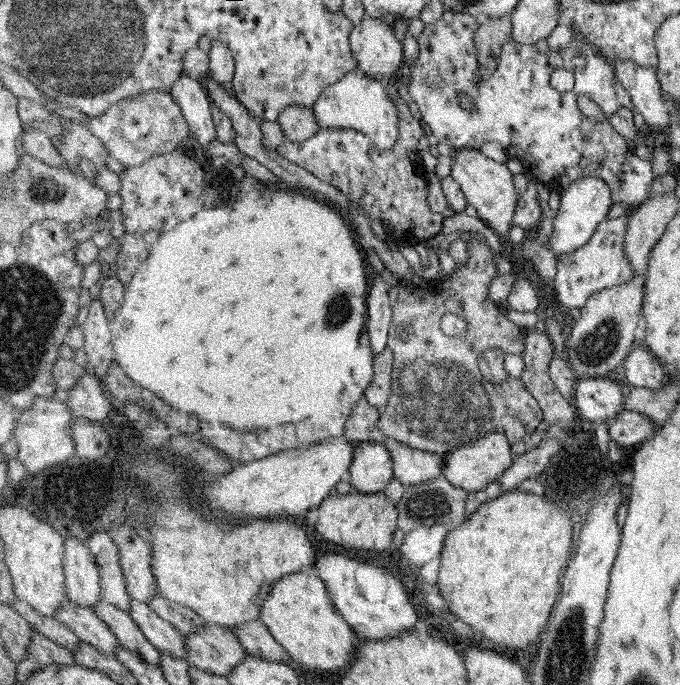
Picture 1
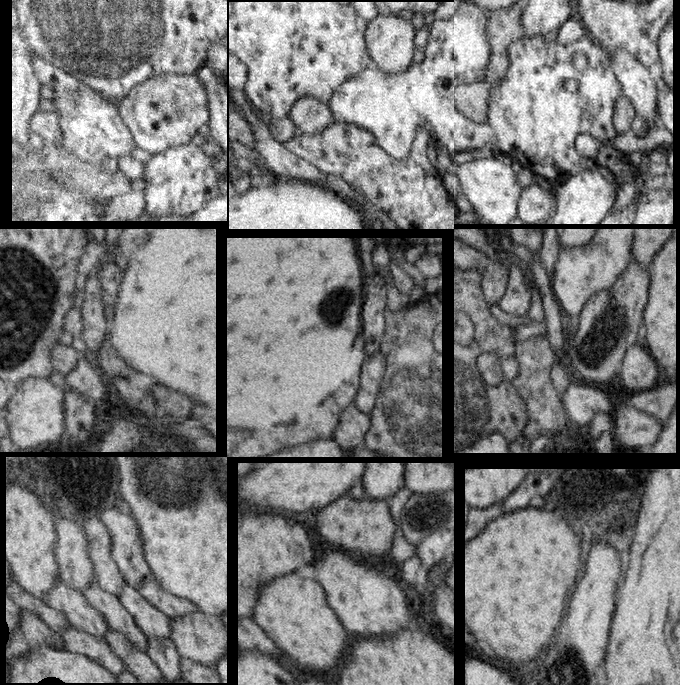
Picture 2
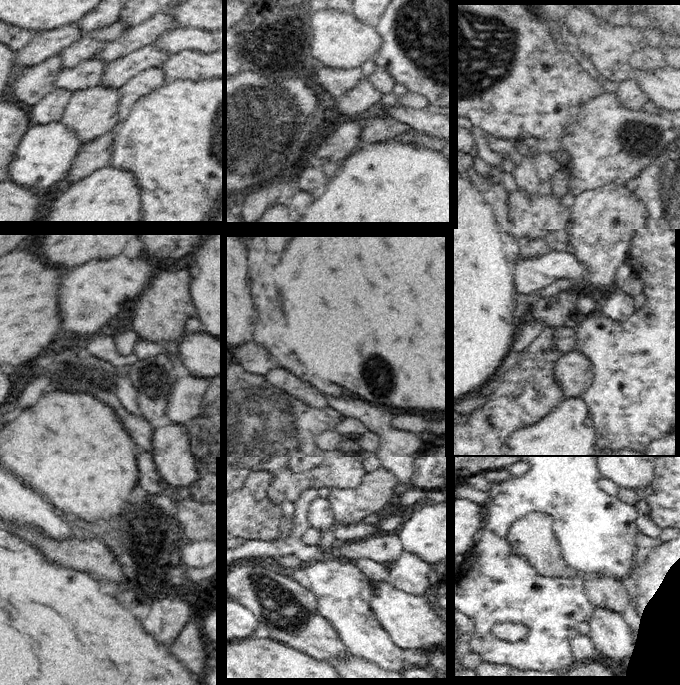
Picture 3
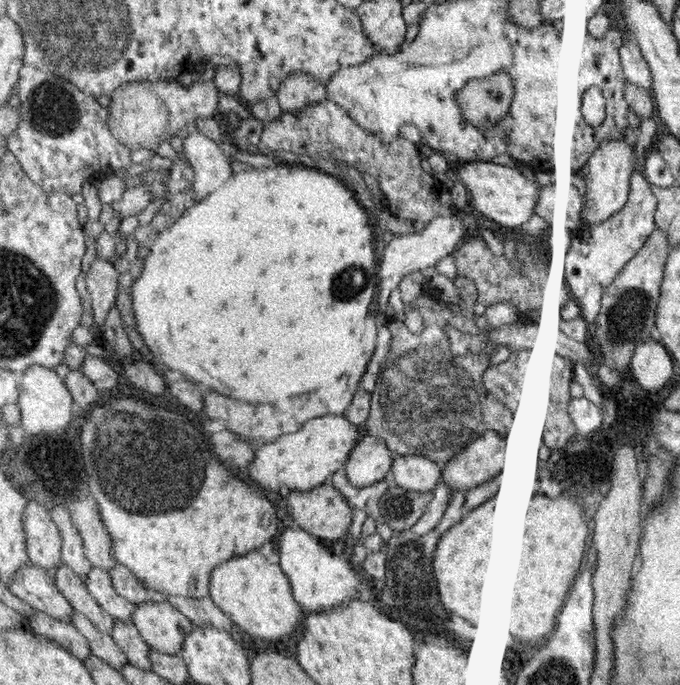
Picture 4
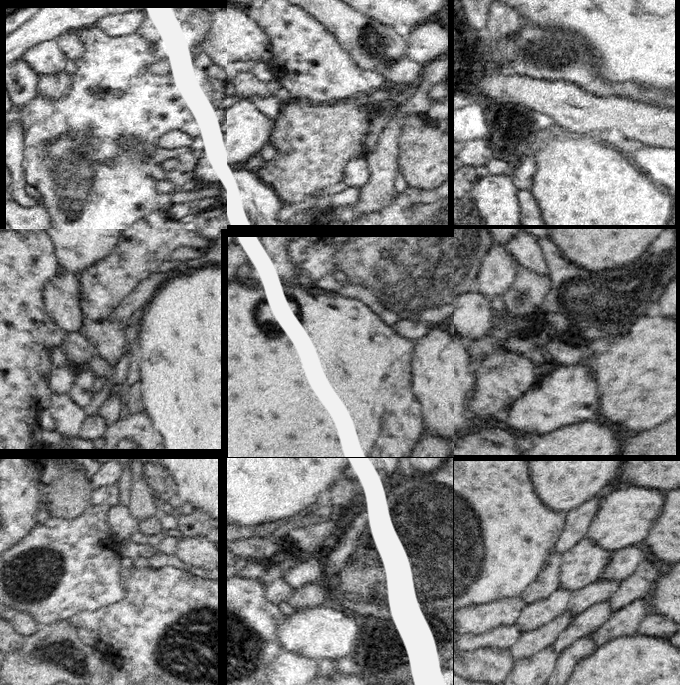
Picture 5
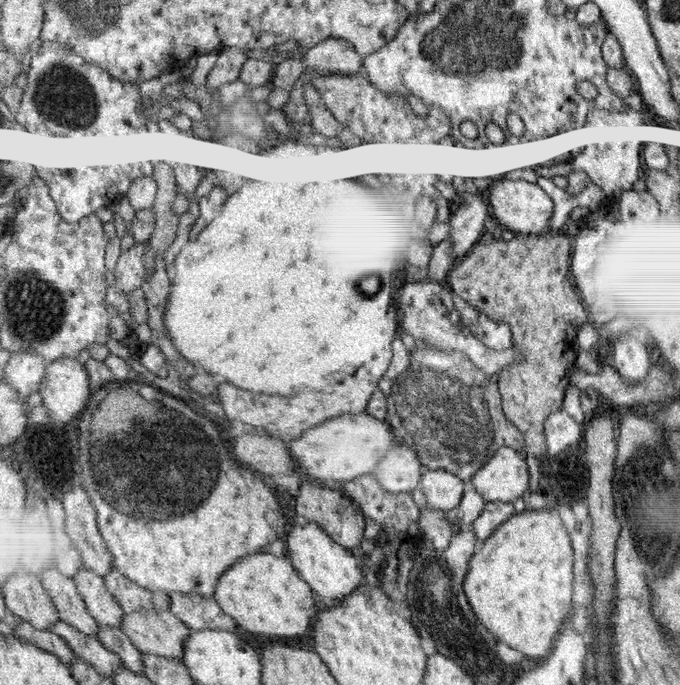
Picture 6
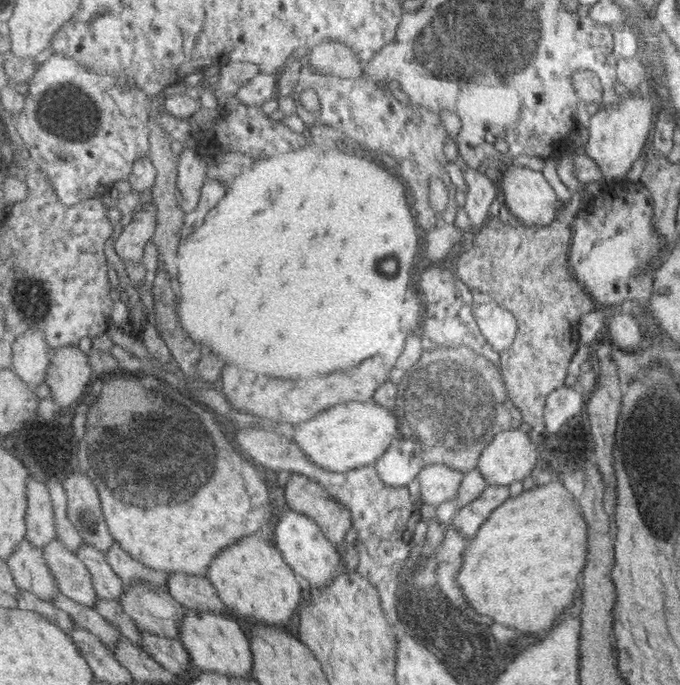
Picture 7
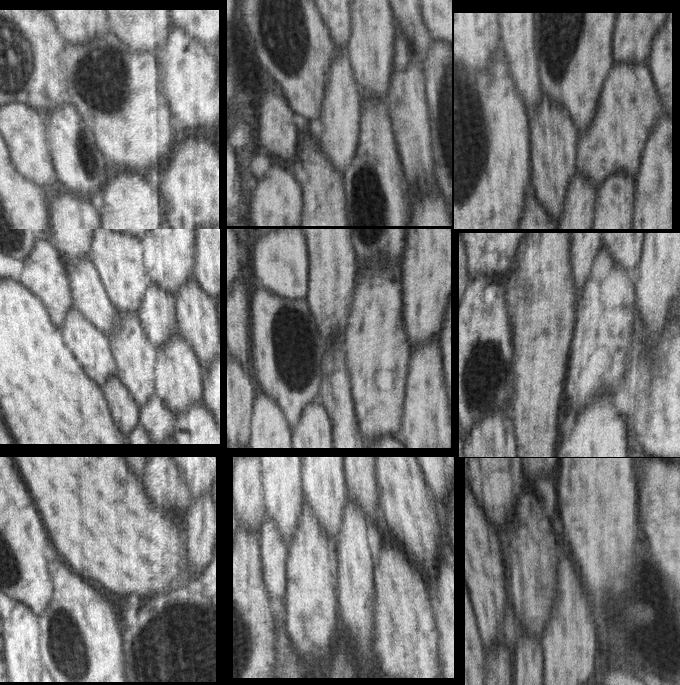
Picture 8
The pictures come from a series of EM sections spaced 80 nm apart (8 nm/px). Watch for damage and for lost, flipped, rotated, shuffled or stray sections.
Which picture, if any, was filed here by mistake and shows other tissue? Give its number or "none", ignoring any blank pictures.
8

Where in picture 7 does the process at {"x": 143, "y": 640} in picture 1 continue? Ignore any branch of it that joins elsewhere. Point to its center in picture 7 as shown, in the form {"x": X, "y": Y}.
{"x": 74, "y": 581}

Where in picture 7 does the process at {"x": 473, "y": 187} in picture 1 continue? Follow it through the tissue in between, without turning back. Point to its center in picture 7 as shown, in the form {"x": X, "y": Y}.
{"x": 530, "y": 196}

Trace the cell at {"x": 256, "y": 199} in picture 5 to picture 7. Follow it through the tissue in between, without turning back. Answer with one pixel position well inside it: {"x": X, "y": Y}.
{"x": 481, "y": 190}

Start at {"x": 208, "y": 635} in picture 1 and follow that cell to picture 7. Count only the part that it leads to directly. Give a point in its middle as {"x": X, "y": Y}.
{"x": 155, "y": 610}

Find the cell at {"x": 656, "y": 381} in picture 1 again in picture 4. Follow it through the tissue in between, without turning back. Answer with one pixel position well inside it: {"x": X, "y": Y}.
{"x": 653, "y": 367}

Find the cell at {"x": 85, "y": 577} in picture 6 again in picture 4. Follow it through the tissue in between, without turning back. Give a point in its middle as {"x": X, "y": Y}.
{"x": 99, "y": 581}

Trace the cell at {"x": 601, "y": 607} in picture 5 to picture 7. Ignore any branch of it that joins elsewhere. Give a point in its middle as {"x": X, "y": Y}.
{"x": 89, "y": 618}

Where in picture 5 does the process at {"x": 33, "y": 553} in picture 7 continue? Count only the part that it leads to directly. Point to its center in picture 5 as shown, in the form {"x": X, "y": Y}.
{"x": 525, "y": 677}

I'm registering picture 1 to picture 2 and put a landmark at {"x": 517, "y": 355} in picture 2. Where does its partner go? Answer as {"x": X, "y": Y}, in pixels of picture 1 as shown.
{"x": 521, "y": 353}

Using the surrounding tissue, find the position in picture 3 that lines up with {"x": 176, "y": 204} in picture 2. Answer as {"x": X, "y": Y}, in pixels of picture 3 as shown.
{"x": 515, "y": 209}

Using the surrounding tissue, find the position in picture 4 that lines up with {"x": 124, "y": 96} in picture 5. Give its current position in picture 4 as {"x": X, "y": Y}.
{"x": 543, "y": 78}

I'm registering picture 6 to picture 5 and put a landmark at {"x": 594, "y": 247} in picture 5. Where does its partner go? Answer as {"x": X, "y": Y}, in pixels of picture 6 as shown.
{"x": 481, "y": 584}

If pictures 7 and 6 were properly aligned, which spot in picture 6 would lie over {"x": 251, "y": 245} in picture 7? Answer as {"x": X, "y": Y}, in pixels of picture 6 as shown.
{"x": 248, "y": 263}

